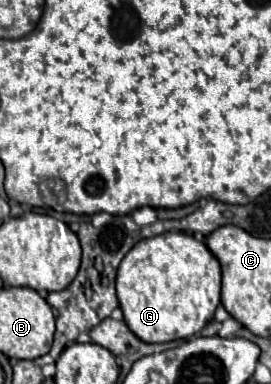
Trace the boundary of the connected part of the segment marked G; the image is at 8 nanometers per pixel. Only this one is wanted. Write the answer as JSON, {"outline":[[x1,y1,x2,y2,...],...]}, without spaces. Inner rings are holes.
{"outline":[[164,232,158,234,154,238,146,238,140,240,120,262,118,268,118,276,116,276,116,294,118,294,118,302,120,302,120,310,124,312,124,322,126,326,144,342,172,342,172,340,182,340,182,338,190,338,194,334,198,334,212,318,214,318,214,310,220,304,220,264,214,258,214,254,206,248,204,242,198,242,194,236,190,234,182,234,182,232]]}

